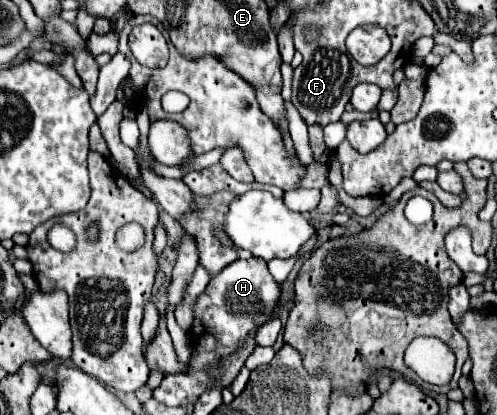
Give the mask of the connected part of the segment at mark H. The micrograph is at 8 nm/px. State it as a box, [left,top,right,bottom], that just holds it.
[191,256,279,370]

